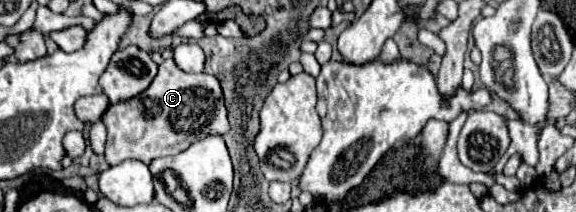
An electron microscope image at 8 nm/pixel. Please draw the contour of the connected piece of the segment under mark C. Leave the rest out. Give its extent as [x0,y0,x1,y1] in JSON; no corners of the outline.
[102,60,230,166]

